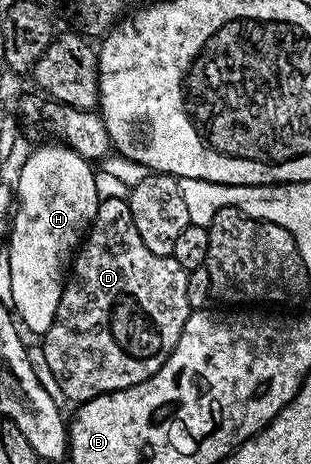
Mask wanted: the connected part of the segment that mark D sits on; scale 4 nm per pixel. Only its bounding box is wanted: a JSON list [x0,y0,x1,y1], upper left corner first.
[41,199,192,403]

